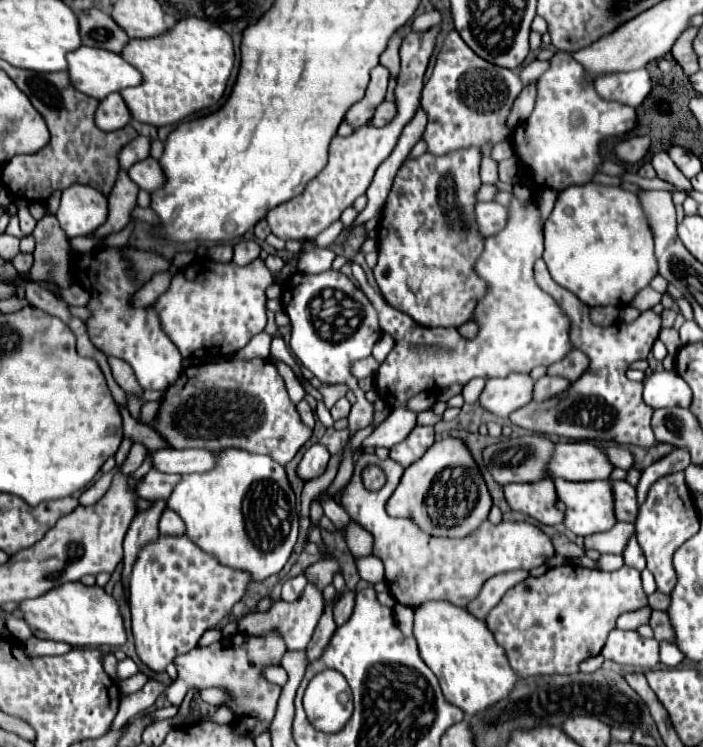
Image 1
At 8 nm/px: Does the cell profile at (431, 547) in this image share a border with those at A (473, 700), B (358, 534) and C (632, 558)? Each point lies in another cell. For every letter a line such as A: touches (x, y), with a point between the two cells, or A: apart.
A: touches (441, 600)
B: touches (368, 531)
C: apart

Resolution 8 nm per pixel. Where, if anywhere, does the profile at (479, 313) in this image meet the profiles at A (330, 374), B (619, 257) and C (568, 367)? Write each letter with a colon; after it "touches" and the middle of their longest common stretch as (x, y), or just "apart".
A: touches (373, 306)
B: touches (543, 239)
C: touches (562, 358)

